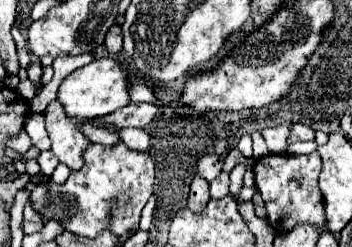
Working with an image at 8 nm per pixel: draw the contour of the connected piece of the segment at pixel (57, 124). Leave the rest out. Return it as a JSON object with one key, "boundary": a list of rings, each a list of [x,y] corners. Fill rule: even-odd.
{"boundary":[[[51,101],[45,113],[45,127],[47,133],[51,137],[51,151],[55,153],[55,157],[67,165],[69,169],[77,171],[85,165],[83,161],[83,153],[89,147],[89,139],[83,135],[81,125],[83,121],[71,121],[69,117],[65,117],[63,113],[63,105],[59,105],[59,101]]]}

